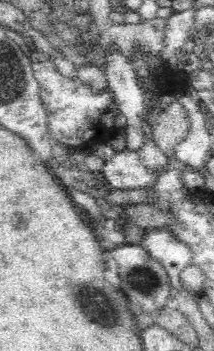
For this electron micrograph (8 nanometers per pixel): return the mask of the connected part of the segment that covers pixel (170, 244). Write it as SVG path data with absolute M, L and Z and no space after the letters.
M147 228L149 232L149 237L141 243L143 248L151 252L151 256L155 257L157 261L161 262L161 265L167 270L167 274L171 279L172 297L170 298L173 302L173 291L179 289L180 277L179 273L187 266L193 263L193 257L195 257L195 252L193 252L193 246L191 243L179 240L179 234L177 232L171 231L168 228Z

